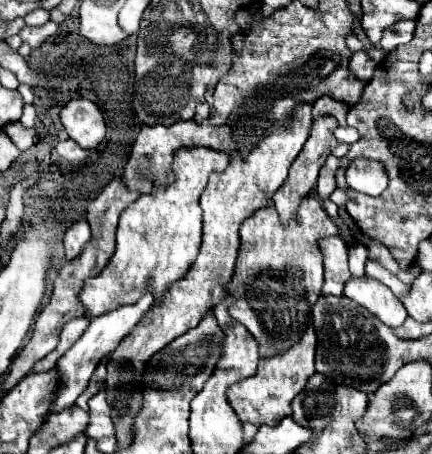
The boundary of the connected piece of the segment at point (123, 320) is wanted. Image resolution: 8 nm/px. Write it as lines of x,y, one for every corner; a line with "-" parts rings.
147,292
135,304
119,306
117,310
107,312
107,314
101,314
101,316
97,316
97,318
91,320
87,332
71,346
71,350
65,352
65,356
57,364
57,370
61,372
63,384
57,390
57,402
53,402
51,412
59,412
59,410
65,410
67,406
73,406
75,404
75,400
79,398
79,394
87,388
87,384
91,380
91,374
95,372
95,368
99,366
99,362
103,358
107,358
119,346
119,342
137,326
137,322
145,314
145,310
151,308
153,302
155,302
155,296
151,292

